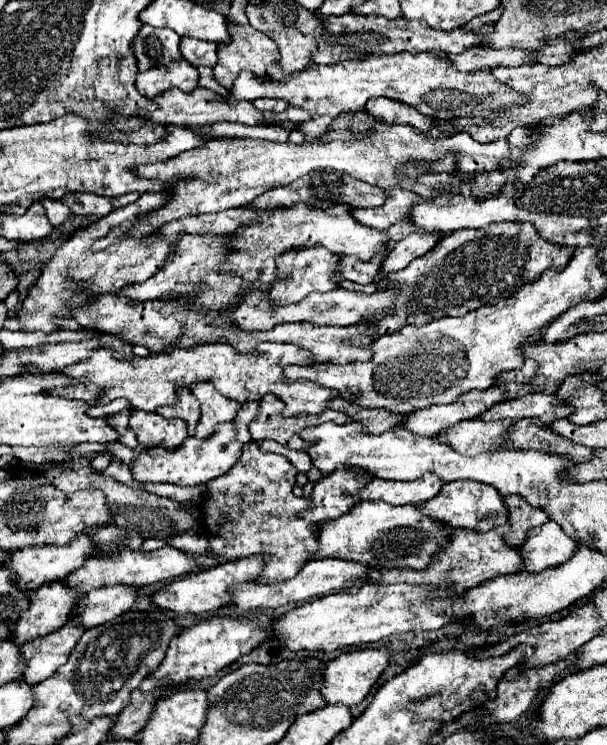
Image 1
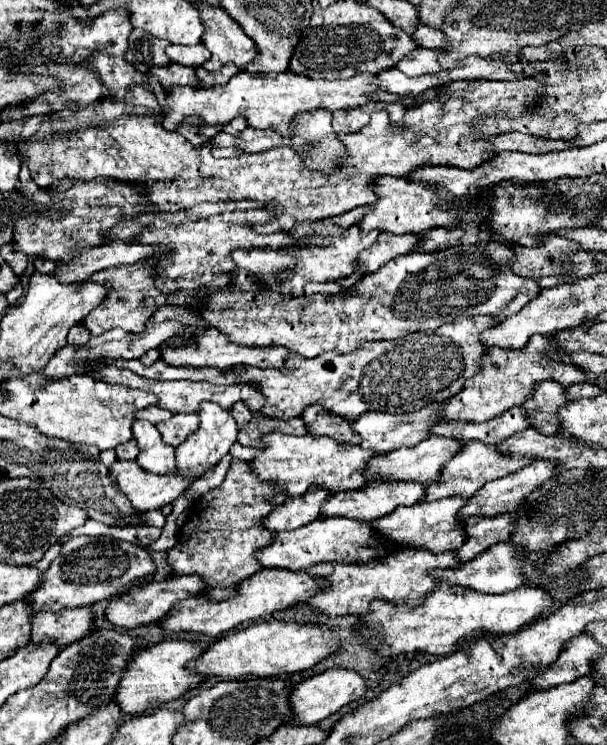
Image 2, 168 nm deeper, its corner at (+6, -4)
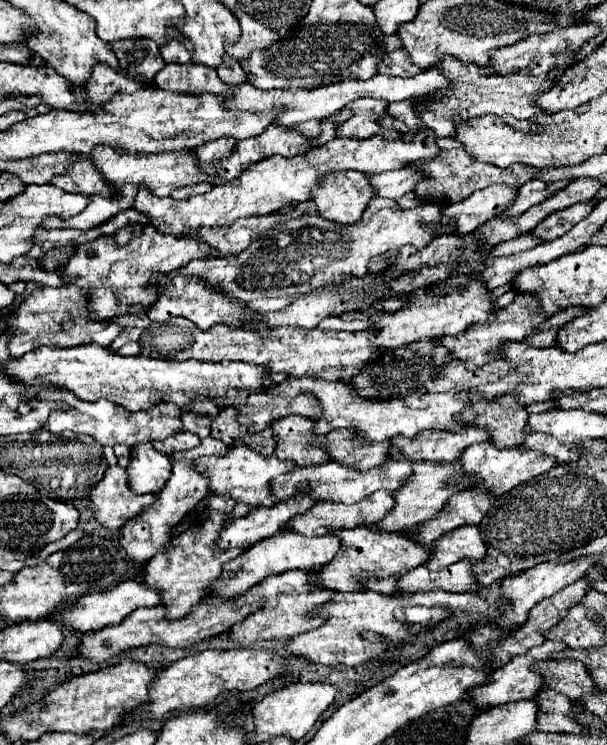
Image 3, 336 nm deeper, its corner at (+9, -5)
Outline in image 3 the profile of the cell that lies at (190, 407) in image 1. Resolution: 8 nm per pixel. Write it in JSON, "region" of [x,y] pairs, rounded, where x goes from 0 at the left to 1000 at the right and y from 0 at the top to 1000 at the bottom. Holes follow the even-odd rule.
{"region":[[[293,581],[293,584],[283,584],[270,592],[257,592],[254,595],[254,603],[257,605],[270,605],[270,611],[283,611],[290,605],[310,605],[310,603],[320,603],[329,597],[329,587],[320,584],[320,581]]]}

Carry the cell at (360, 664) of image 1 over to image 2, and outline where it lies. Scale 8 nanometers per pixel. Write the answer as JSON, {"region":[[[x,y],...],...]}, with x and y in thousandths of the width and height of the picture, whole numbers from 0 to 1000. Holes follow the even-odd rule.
{"region":[[[549,897],[549,899],[535,899],[529,905],[519,905],[499,915],[493,915],[479,926],[479,948],[486,953],[486,972],[522,972],[532,964],[539,964],[542,958],[555,956],[558,950],[591,940],[601,932],[601,926],[605,926],[605,921],[601,921],[598,907],[575,897]]]}

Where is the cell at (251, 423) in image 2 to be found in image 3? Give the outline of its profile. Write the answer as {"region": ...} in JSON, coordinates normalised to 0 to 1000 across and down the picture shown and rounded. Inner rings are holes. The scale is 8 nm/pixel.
{"region":[[[366,549],[362,557],[359,557],[359,560],[353,562],[353,568],[349,568],[349,581],[346,581],[346,587],[362,589],[362,592],[372,595],[372,597],[395,595],[405,584],[409,584],[409,579],[402,579],[402,573],[395,573],[395,570],[389,568],[389,552]]]}

